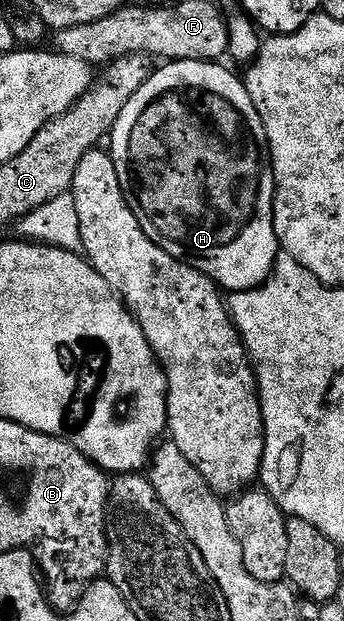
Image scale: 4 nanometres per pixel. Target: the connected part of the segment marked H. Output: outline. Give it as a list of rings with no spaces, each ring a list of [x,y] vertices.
[[[174,61],[168,62],[160,71],[152,70],[147,76],[145,85],[129,97],[129,105],[121,109],[121,117],[117,117],[115,128],[109,136],[109,154],[113,165],[117,169],[117,177],[121,181],[121,189],[125,193],[125,201],[129,209],[137,217],[145,237],[153,241],[165,253],[169,253],[174,259],[182,259],[184,263],[195,267],[203,275],[208,275],[224,292],[253,291],[260,287],[275,268],[275,261],[281,254],[279,238],[275,232],[273,221],[273,205],[275,204],[275,174],[271,168],[271,151],[267,148],[267,134],[265,125],[253,105],[253,101],[247,92],[247,84],[239,79],[231,71],[219,67],[218,62],[202,63],[201,61]]]

